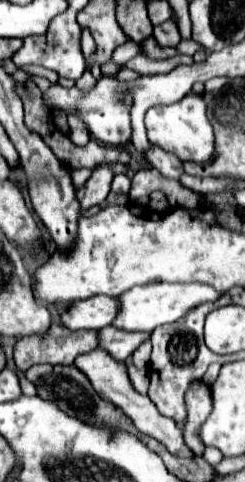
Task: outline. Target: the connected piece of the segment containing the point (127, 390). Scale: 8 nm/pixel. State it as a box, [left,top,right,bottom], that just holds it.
[73,349,193,457]

